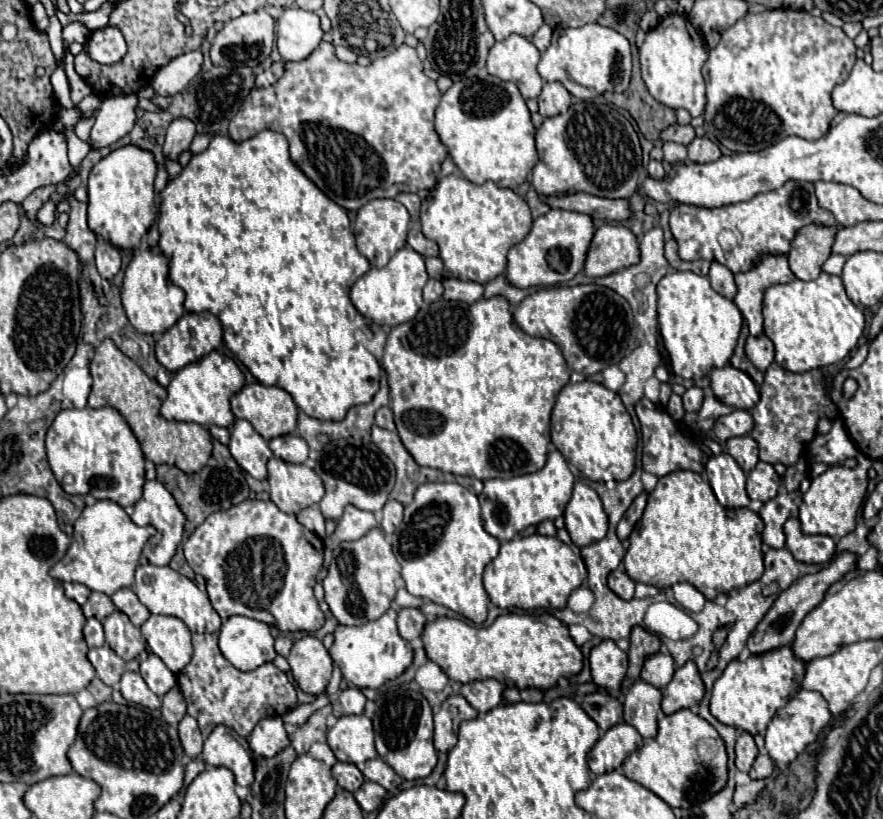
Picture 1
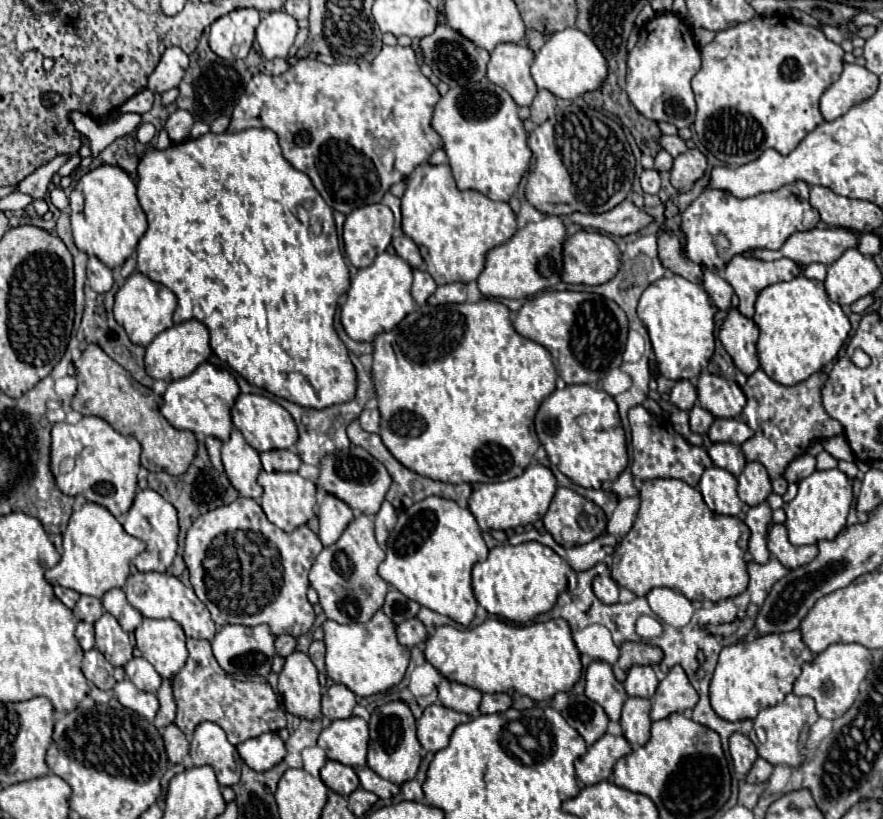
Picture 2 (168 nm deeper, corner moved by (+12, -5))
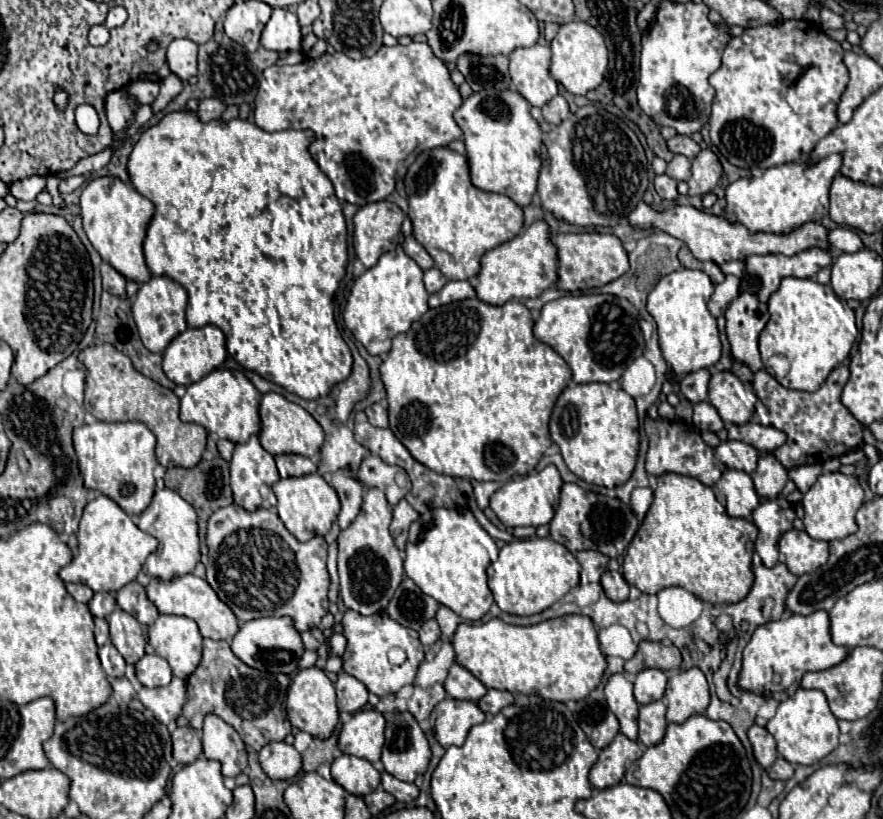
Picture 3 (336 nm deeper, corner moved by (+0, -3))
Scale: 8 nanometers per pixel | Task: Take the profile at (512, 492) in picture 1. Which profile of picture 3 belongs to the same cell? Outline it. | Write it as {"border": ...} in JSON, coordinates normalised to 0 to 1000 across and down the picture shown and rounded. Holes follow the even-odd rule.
{"border":[[[619,568],[615,575],[604,575],[595,582],[586,582],[574,587],[567,597],[563,597],[556,604],[556,621],[565,631],[565,636],[572,643],[610,643],[626,634],[629,621],[633,617],[633,602],[635,602],[635,580],[629,568]]]}

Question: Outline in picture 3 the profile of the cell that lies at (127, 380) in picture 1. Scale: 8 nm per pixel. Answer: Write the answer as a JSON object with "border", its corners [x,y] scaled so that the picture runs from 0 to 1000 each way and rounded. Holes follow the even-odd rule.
{"border":[[[123,419],[96,426],[89,433],[89,441],[96,453],[96,499],[108,512],[164,516],[178,534],[178,563],[187,570],[194,565],[203,570],[221,570],[221,565],[225,565],[232,551],[234,526],[228,519],[207,516],[203,512],[203,485],[194,475],[182,473],[157,455],[148,438]]]}

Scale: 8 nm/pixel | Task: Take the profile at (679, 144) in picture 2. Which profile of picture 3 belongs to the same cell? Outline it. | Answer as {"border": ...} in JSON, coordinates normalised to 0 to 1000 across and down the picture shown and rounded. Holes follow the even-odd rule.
{"border":[[[764,165],[762,170],[755,172],[755,179],[760,187],[771,187],[778,194],[785,194],[792,187],[792,177],[778,165]]]}

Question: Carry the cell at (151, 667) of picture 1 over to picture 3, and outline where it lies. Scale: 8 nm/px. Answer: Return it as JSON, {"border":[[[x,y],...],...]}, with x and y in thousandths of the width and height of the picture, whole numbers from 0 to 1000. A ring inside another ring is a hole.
{"border":[[[164,800],[162,805],[157,805],[157,810],[153,810],[153,817],[155,829],[164,839],[185,839],[196,829],[191,810],[180,800]]]}

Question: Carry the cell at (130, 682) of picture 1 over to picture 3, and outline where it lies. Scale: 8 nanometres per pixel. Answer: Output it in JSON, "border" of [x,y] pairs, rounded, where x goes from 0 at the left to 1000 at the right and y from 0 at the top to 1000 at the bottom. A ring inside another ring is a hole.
{"border":[[[196,827],[196,832],[187,839],[160,839],[155,844],[155,853],[176,873],[178,880],[191,885],[205,873],[205,863],[212,856],[210,832],[203,827]]]}

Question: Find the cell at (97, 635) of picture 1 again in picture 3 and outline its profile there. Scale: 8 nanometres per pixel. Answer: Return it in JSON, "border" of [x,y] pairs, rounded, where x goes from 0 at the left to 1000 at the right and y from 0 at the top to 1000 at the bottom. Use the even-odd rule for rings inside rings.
{"border":[[[108,756],[108,783],[112,790],[123,783],[123,763],[119,756]]]}

